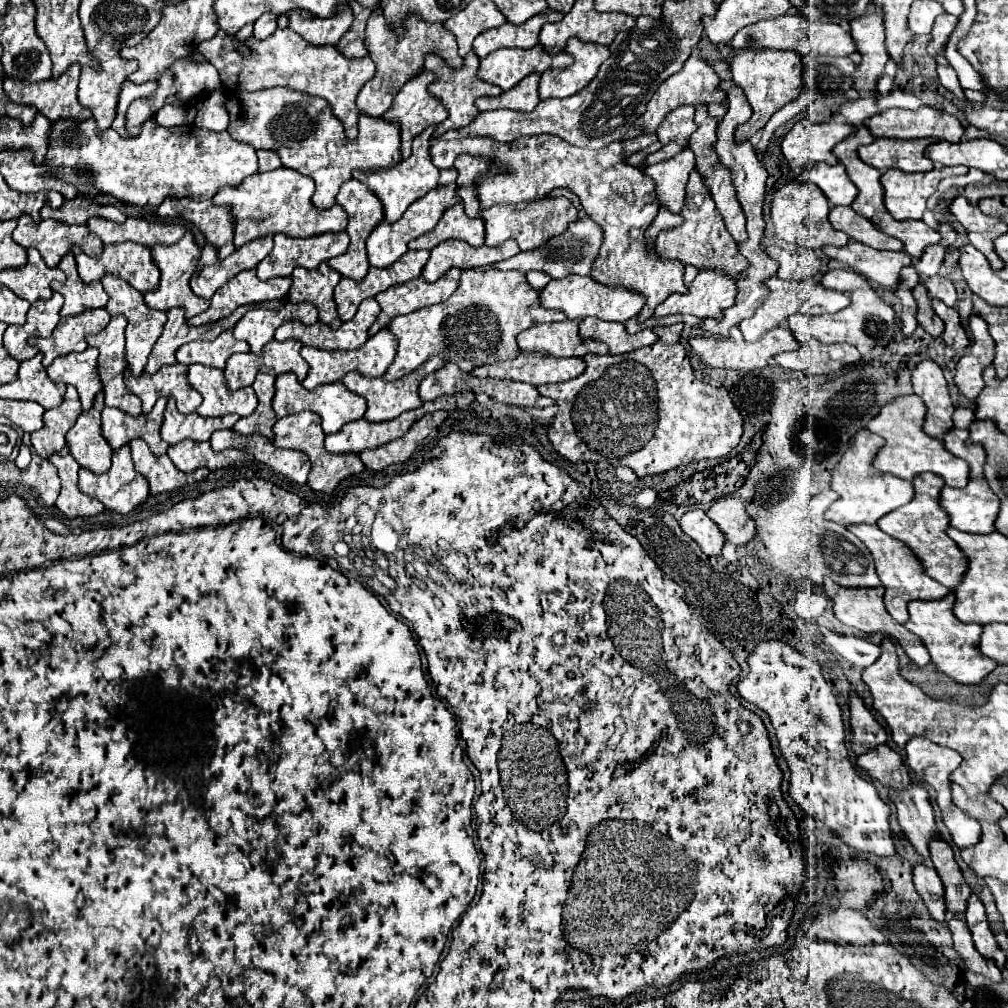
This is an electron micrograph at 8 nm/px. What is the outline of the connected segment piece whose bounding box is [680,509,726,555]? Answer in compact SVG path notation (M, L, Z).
M690 509L680 521L682 529L702 547L706 555L720 555L726 539L714 521L702 509Z

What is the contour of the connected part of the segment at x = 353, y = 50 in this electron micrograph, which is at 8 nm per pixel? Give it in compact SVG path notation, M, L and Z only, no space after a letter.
M350 1L350 9L354 13L354 21L352 27L348 29L348 33L338 41L336 49L348 57L348 59L362 59L366 57L366 47L364 47L364 29L366 29L366 21L370 17L372 9L360 7L356 1Z

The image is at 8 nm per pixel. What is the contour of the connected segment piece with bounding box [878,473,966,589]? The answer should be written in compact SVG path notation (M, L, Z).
M922 473L914 477L912 483L916 489L914 499L908 505L898 507L896 511L882 517L878 521L878 527L888 535L904 541L914 551L914 555L922 561L924 571L932 579L940 581L948 589L956 589L958 581L962 581L962 573L966 573L966 555L962 553L962 549L956 547L956 543L946 533L946 529L950 527L950 517L944 509L940 509L940 491L946 483L942 481L942 477L934 473Z

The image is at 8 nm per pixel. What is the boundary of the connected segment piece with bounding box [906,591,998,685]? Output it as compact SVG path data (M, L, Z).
M954 591L938 601L910 601L910 605L908 605L910 619L906 621L906 629L916 633L924 641L926 649L930 651L932 663L942 673L946 673L948 677L952 677L958 683L976 685L988 673L992 673L998 663L980 651L982 625L966 625L966 623L958 621L954 617L952 609L954 609Z

